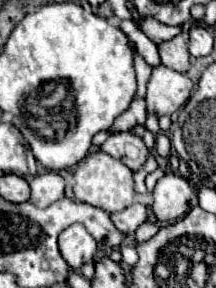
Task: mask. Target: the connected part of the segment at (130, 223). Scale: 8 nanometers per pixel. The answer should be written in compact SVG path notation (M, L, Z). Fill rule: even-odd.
M133 203L131 207L127 207L119 213L111 213L111 221L121 233L131 237L135 233L135 229L147 221L147 207L141 203Z

